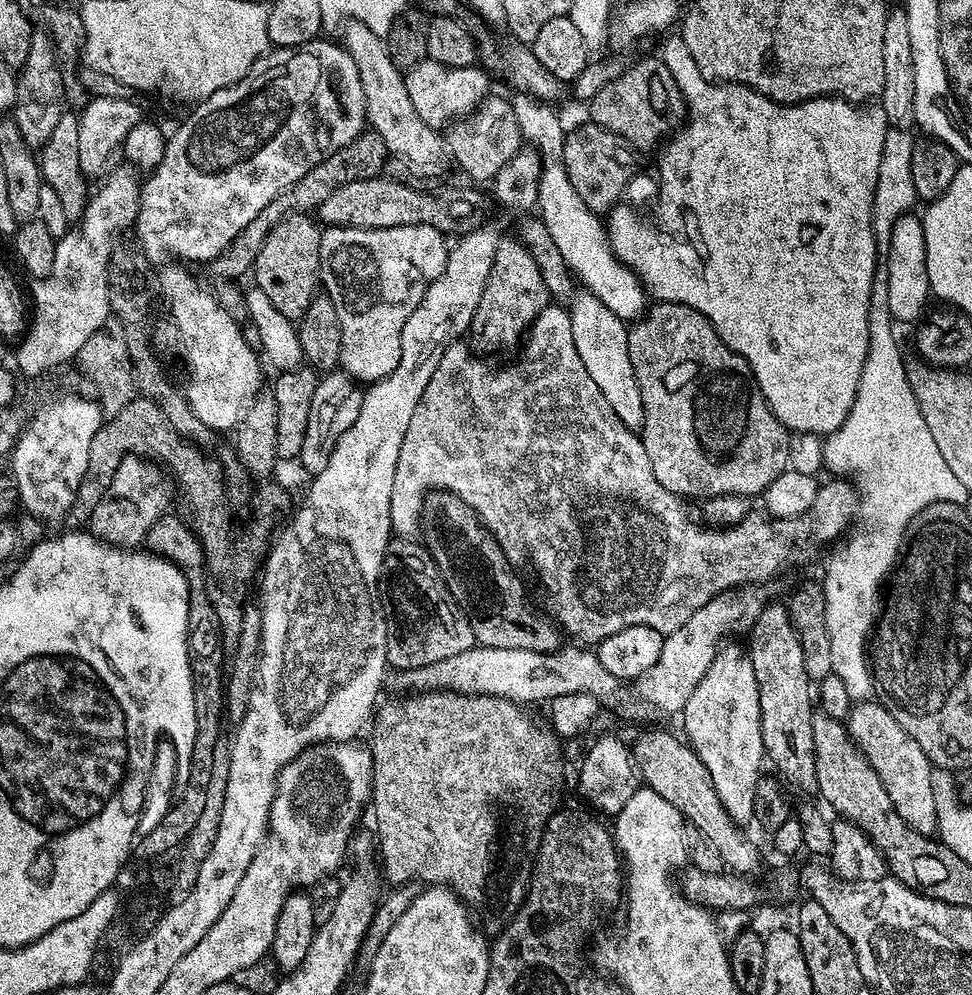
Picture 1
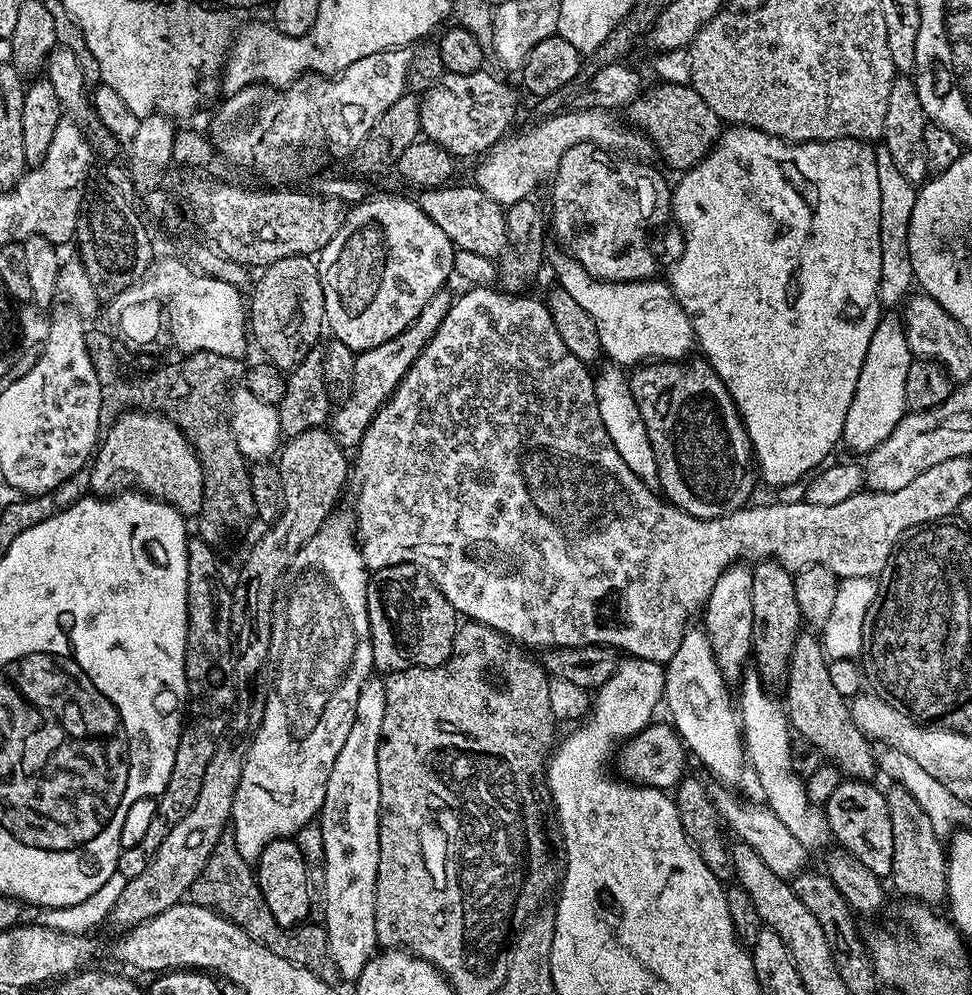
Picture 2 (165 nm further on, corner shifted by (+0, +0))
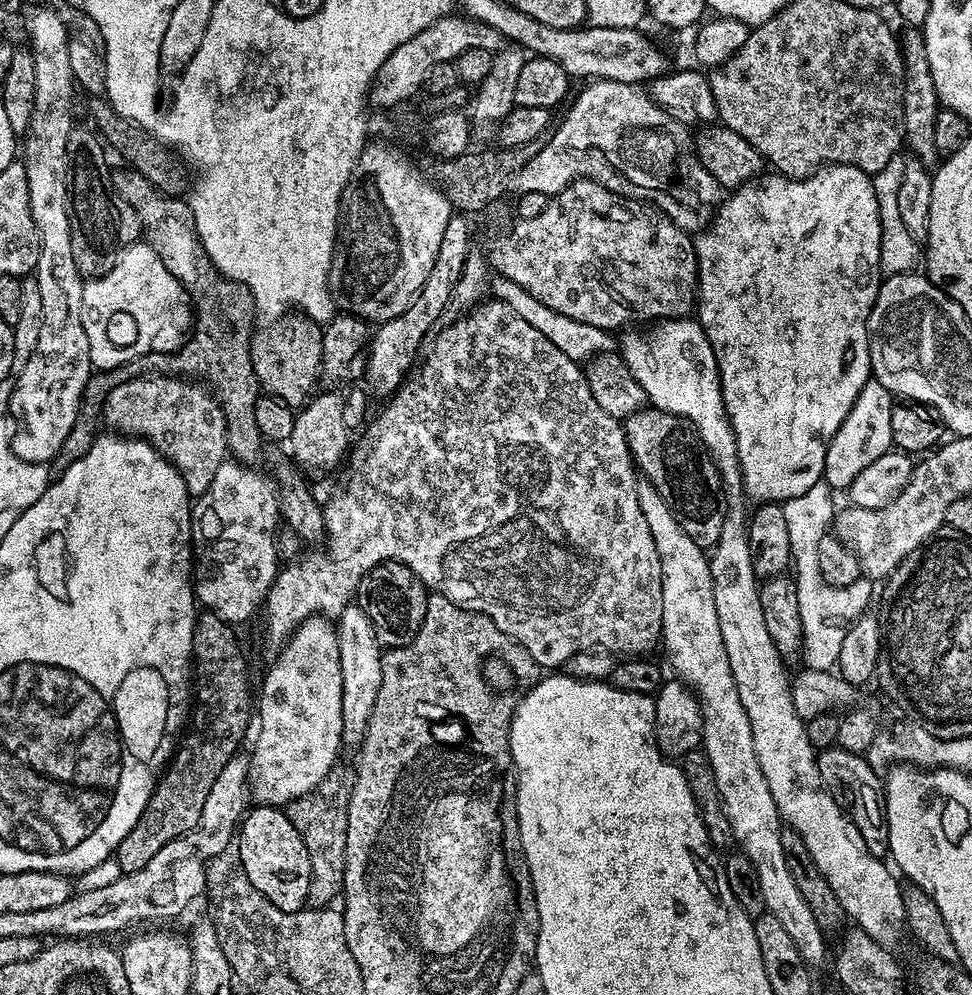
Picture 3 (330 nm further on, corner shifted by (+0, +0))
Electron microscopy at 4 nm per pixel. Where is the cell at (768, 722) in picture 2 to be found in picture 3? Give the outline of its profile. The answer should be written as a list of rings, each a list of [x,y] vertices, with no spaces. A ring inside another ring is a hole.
[[[677,318],[661,320],[653,323],[649,332],[644,330],[628,330],[623,333],[618,344],[618,351],[623,356],[626,366],[630,366],[630,374],[638,378],[638,386],[646,390],[646,398],[651,407],[681,416],[701,444],[704,445],[716,471],[720,473],[720,482],[726,507],[722,534],[710,552],[710,574],[714,582],[714,607],[718,609],[718,626],[722,626],[722,642],[726,650],[726,658],[730,662],[730,674],[734,674],[734,686],[738,686],[738,698],[742,698],[742,706],[746,710],[746,718],[750,718],[750,734],[754,734],[754,754],[758,754],[758,766],[762,766],[762,778],[766,778],[766,786],[770,786],[770,794],[774,794],[774,802],[780,811],[781,821],[792,828],[810,850],[810,858],[814,858],[814,866],[822,870],[822,878],[830,882],[830,890],[842,906],[845,917],[855,927],[866,930],[874,942],[878,942],[889,950],[895,949],[900,935],[905,935],[904,893],[897,873],[881,857],[870,854],[866,850],[866,842],[862,842],[862,834],[844,815],[838,802],[824,787],[820,771],[816,765],[817,749],[813,748],[806,722],[794,710],[790,672],[787,672],[786,661],[778,654],[774,646],[774,638],[766,631],[766,621],[762,618],[762,602],[760,601],[760,584],[754,574],[754,562],[750,558],[748,531],[746,529],[746,508],[744,512],[745,494],[744,479],[740,473],[738,462],[738,446],[736,435],[728,421],[726,406],[720,389],[720,371],[714,358],[714,350],[704,333],[704,327],[696,318]]]

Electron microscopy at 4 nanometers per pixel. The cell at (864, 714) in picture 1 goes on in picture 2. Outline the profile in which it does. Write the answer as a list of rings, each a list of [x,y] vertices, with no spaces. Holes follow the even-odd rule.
[[[892,786],[887,789],[888,809],[890,810],[890,826],[894,826],[894,866],[890,884],[912,902],[925,906],[944,904],[948,898],[948,861],[945,845],[934,832],[930,817],[912,794],[904,788]]]

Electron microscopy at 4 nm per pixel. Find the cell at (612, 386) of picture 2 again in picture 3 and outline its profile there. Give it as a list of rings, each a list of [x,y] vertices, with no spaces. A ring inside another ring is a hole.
[[[647,482],[637,483],[638,490],[638,506],[642,506],[642,518],[646,518],[646,526],[650,526],[650,538],[654,538],[654,546],[658,550],[658,562],[662,566],[662,648],[668,651],[668,664],[673,668],[675,679],[679,680],[686,688],[691,688],[696,693],[696,700],[700,703],[702,710],[702,722],[704,723],[704,735],[702,737],[702,751],[705,757],[709,760],[710,766],[713,768],[714,780],[717,782],[718,794],[721,798],[721,806],[724,807],[726,818],[729,819],[730,827],[734,832],[736,839],[735,847],[743,852],[746,858],[750,858],[750,862],[754,866],[754,870],[758,874],[758,886],[762,886],[762,902],[767,912],[774,914],[774,918],[778,918],[778,922],[785,930],[790,933],[790,938],[794,938],[794,946],[798,946],[798,954],[802,954],[805,964],[815,966],[820,964],[824,959],[829,959],[830,948],[828,952],[828,944],[824,941],[826,936],[825,929],[818,926],[818,922],[814,922],[814,910],[810,910],[810,906],[806,906],[806,898],[802,898],[802,894],[798,891],[798,886],[794,883],[794,878],[790,875],[790,869],[786,866],[786,854],[782,854],[782,821],[780,811],[774,802],[774,794],[770,794],[770,786],[766,786],[766,778],[762,778],[762,766],[758,766],[758,754],[754,754],[754,734],[750,734],[750,718],[746,718],[746,710],[742,706],[742,698],[738,698],[738,686],[734,686],[734,674],[730,674],[730,662],[726,658],[726,650],[722,642],[722,626],[718,626],[718,609],[714,607],[714,582],[710,574],[710,556],[705,549],[698,546],[698,542],[694,542],[694,538],[690,538],[690,534],[686,534],[686,530],[682,530],[682,526],[678,526],[678,518],[670,510],[670,506],[666,506],[666,502],[662,498],[662,494],[658,494],[653,484]]]

